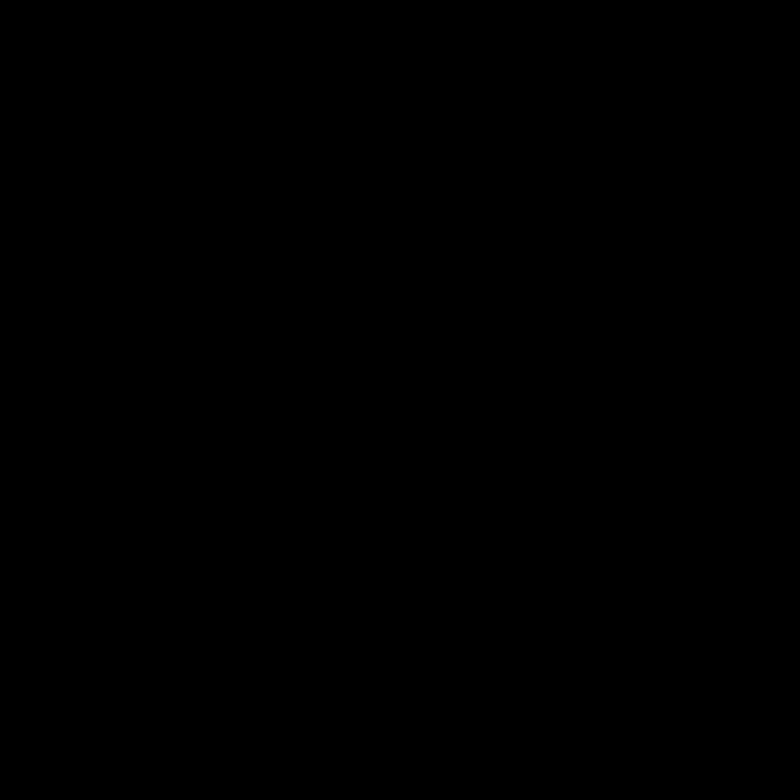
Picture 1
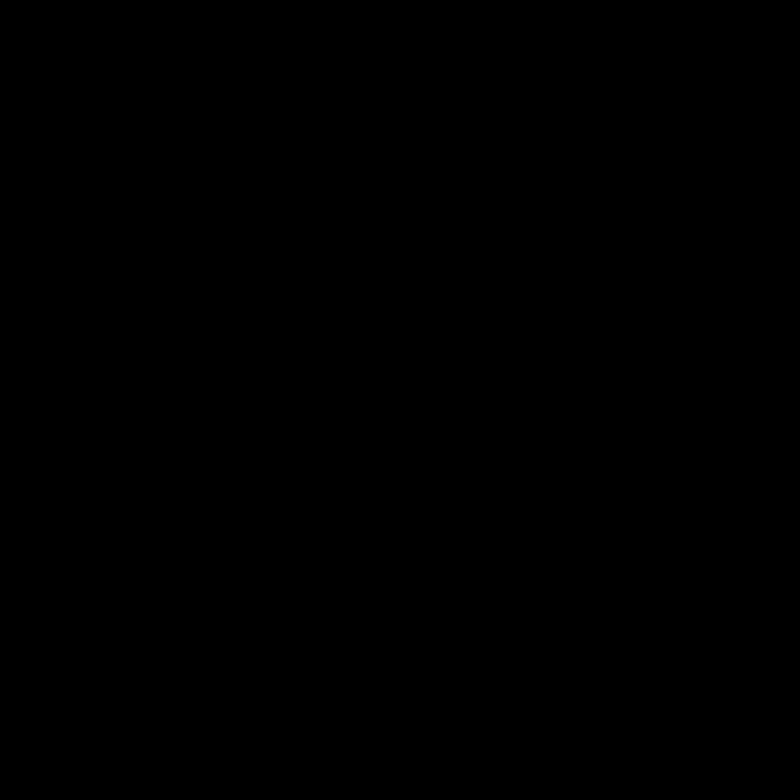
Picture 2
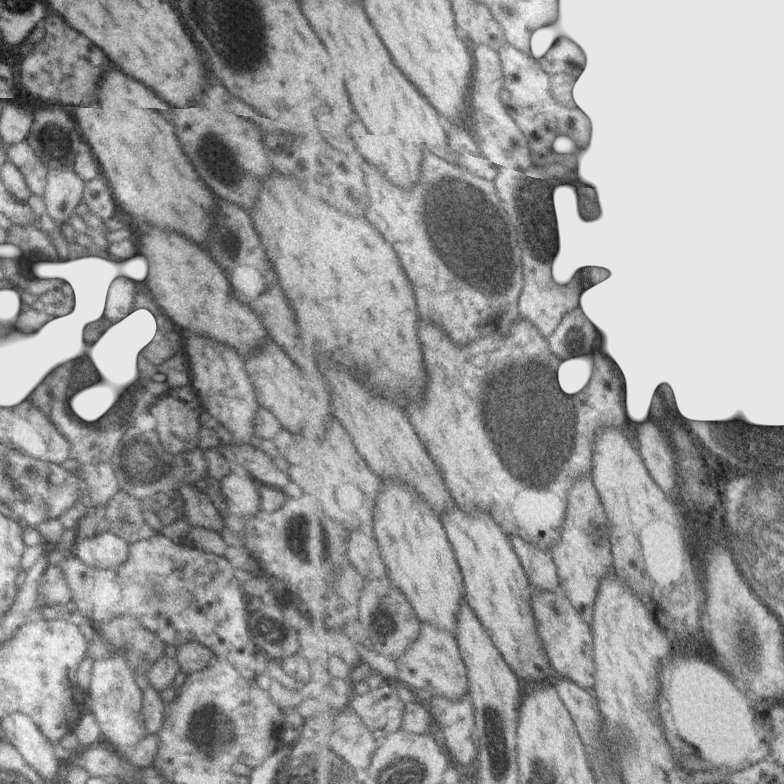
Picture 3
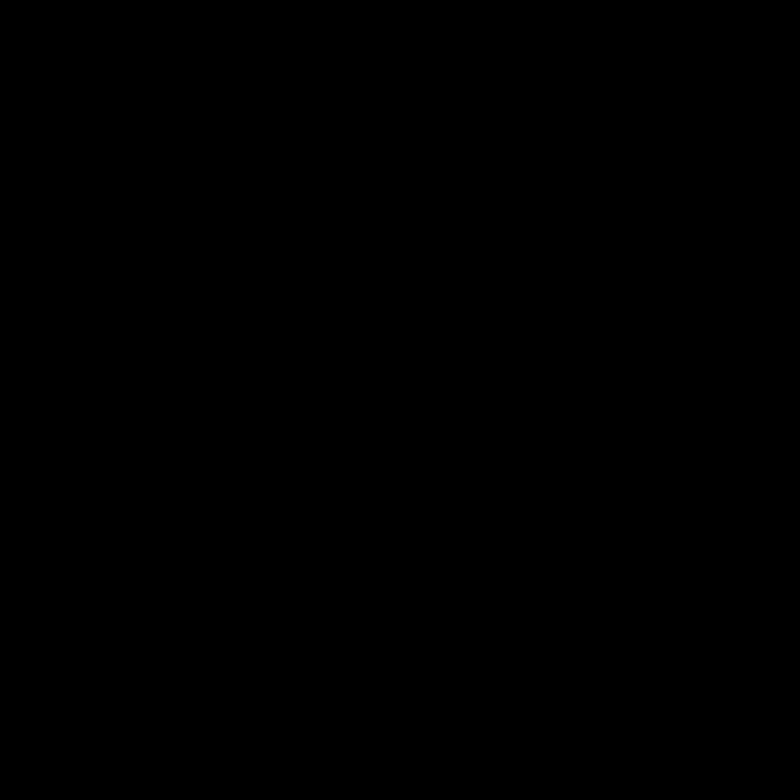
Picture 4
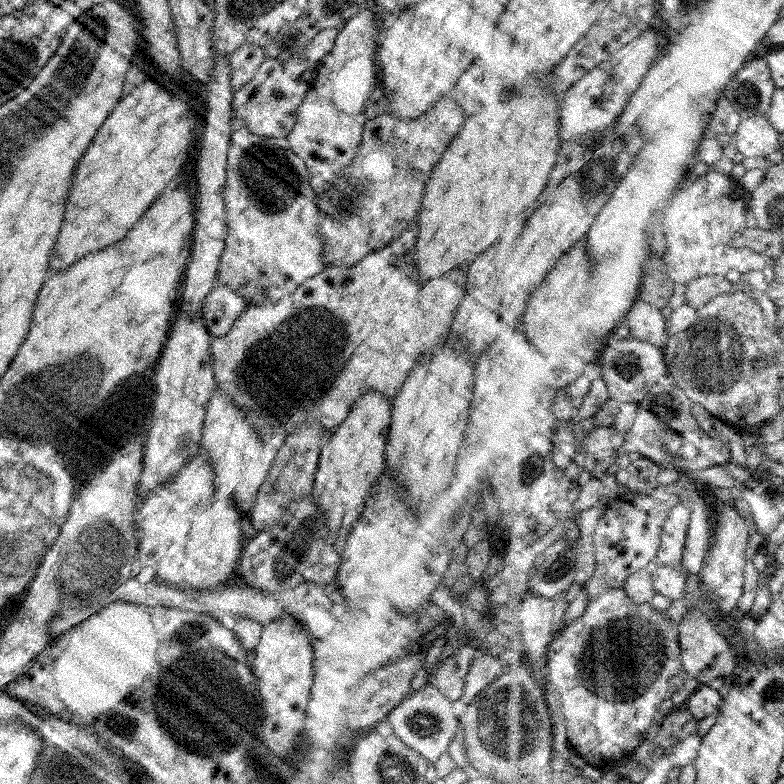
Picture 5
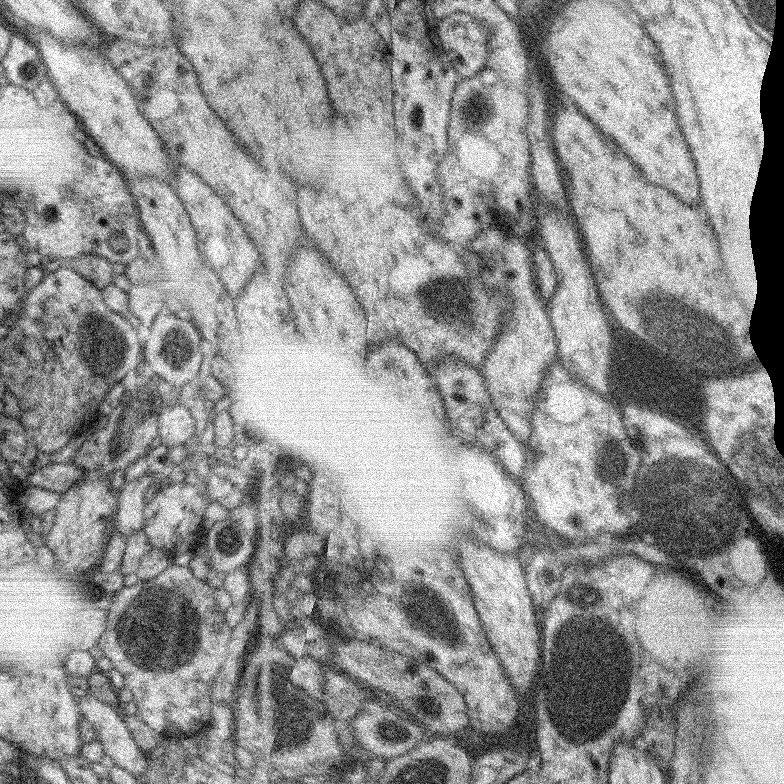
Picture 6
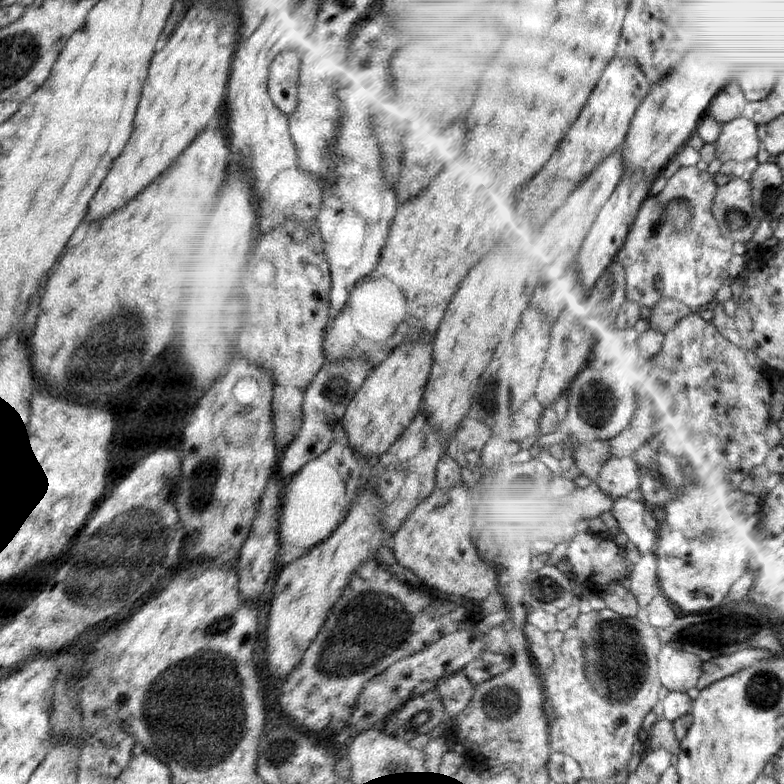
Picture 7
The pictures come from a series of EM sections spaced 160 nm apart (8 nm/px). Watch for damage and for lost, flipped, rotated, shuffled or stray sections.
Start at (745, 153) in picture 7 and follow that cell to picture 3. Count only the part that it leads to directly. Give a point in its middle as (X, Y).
(61, 192)

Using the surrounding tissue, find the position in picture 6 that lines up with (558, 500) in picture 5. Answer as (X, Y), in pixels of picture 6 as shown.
(228, 473)

